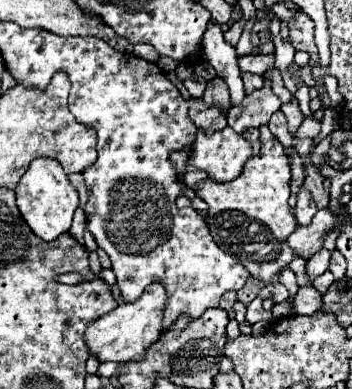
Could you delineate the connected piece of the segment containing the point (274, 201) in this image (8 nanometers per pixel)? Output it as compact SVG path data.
M268 125L260 127L260 143L260 153L246 161L238 179L216 183L206 177L194 187L194 191L208 203L208 227L216 245L234 255L252 277L268 283L294 259L294 251L286 245L286 237L298 227L298 223L288 205L290 163L284 155L284 147L268 131Z

